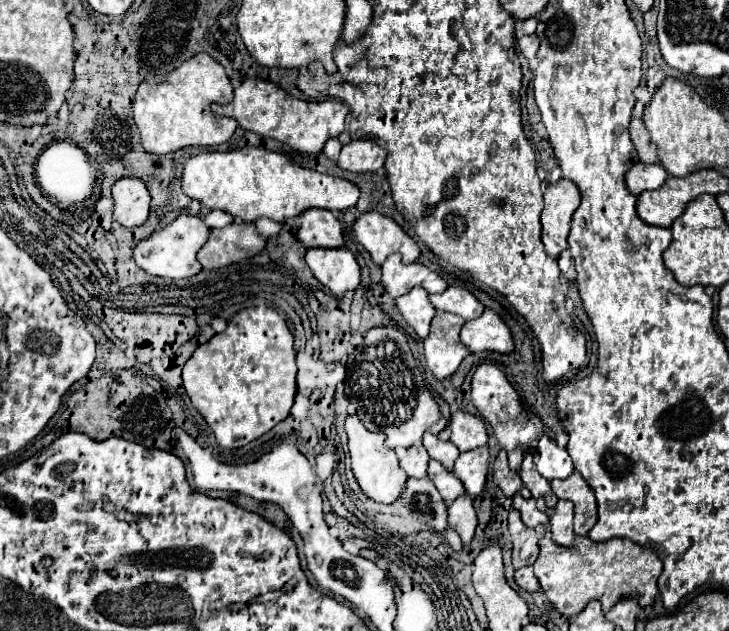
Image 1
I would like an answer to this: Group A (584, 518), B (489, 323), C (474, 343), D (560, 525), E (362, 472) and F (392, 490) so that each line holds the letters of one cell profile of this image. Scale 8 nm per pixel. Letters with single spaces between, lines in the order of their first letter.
A
B C
D
E F

